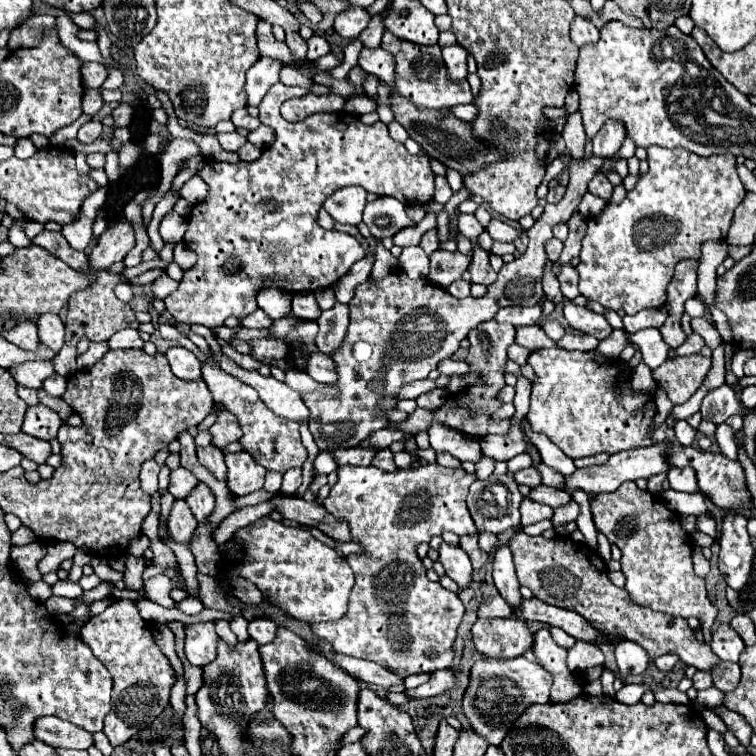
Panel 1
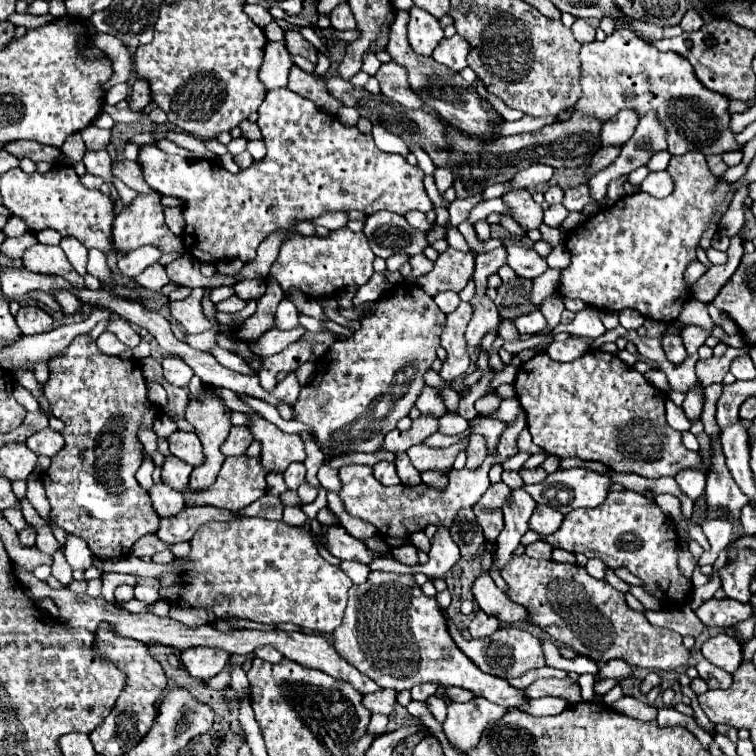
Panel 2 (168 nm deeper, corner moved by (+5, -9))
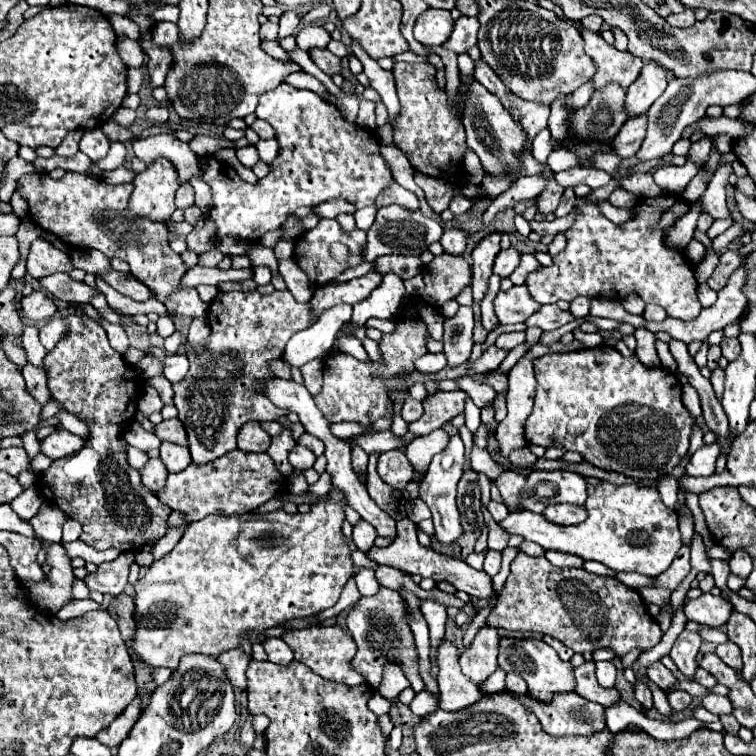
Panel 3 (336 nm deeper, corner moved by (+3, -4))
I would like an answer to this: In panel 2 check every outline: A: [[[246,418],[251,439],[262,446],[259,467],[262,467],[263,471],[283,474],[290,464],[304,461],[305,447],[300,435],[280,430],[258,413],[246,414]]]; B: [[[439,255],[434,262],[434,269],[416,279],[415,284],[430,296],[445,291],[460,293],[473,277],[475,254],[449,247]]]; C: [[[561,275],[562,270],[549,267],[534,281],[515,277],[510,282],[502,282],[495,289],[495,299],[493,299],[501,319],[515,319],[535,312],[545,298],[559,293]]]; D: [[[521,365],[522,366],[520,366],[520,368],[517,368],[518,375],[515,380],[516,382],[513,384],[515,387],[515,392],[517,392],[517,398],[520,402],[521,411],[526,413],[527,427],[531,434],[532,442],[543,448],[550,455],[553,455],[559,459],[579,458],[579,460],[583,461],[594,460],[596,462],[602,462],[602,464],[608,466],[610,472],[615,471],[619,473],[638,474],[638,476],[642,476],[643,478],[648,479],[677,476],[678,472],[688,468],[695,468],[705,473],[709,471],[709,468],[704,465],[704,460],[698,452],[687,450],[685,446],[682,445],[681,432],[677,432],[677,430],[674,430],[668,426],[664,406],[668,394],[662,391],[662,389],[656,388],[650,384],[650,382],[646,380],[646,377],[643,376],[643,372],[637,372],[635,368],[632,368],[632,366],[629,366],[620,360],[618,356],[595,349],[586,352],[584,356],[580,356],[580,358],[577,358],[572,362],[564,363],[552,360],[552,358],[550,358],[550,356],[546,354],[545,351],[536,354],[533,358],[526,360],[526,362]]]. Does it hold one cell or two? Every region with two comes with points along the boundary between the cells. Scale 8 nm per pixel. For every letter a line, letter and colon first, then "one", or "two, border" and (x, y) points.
A: one
B: one
C: two, border (533, 281), (530, 300), (537, 306)
D: one

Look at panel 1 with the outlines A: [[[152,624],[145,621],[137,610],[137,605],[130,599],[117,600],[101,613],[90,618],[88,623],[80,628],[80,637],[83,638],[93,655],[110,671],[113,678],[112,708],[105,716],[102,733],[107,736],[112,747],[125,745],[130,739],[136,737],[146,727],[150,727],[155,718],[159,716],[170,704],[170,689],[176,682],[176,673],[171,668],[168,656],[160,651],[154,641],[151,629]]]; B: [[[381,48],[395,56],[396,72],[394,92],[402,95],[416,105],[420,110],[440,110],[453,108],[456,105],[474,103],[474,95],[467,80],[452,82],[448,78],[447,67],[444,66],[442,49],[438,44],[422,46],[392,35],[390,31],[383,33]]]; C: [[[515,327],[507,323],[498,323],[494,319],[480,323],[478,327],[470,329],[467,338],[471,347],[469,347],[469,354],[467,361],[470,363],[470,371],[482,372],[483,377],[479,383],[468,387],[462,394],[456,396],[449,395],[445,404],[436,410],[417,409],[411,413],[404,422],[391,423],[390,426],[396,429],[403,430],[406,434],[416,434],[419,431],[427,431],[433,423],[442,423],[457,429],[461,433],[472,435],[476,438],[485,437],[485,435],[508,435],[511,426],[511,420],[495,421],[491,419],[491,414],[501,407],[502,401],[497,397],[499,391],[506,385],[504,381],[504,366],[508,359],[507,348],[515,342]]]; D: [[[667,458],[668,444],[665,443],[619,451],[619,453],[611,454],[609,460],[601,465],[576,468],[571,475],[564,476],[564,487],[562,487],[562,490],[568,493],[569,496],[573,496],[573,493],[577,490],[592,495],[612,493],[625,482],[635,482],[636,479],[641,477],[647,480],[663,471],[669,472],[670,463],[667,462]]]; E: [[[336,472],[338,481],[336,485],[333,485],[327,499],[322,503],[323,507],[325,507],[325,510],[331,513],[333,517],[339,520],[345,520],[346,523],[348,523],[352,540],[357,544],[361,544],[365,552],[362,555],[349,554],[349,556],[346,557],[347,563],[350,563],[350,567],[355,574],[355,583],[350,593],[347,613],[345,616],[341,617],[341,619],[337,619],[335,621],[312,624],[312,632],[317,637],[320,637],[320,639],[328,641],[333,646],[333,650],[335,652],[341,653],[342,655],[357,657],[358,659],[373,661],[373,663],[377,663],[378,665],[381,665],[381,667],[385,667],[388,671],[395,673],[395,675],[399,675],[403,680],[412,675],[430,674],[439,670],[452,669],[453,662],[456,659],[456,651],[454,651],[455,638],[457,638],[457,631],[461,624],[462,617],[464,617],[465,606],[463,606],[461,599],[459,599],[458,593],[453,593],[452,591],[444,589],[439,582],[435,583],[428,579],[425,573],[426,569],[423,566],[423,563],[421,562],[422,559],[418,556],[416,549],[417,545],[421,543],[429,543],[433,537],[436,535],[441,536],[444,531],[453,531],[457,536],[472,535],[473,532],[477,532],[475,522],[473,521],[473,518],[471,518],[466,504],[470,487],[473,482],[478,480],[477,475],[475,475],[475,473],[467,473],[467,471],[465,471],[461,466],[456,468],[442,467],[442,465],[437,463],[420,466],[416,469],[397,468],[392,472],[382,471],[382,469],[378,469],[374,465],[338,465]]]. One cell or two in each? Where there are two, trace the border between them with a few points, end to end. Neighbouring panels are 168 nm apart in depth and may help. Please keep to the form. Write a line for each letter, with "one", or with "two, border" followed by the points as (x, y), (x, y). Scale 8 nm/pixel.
A: one
B: one
C: one
D: one
E: one

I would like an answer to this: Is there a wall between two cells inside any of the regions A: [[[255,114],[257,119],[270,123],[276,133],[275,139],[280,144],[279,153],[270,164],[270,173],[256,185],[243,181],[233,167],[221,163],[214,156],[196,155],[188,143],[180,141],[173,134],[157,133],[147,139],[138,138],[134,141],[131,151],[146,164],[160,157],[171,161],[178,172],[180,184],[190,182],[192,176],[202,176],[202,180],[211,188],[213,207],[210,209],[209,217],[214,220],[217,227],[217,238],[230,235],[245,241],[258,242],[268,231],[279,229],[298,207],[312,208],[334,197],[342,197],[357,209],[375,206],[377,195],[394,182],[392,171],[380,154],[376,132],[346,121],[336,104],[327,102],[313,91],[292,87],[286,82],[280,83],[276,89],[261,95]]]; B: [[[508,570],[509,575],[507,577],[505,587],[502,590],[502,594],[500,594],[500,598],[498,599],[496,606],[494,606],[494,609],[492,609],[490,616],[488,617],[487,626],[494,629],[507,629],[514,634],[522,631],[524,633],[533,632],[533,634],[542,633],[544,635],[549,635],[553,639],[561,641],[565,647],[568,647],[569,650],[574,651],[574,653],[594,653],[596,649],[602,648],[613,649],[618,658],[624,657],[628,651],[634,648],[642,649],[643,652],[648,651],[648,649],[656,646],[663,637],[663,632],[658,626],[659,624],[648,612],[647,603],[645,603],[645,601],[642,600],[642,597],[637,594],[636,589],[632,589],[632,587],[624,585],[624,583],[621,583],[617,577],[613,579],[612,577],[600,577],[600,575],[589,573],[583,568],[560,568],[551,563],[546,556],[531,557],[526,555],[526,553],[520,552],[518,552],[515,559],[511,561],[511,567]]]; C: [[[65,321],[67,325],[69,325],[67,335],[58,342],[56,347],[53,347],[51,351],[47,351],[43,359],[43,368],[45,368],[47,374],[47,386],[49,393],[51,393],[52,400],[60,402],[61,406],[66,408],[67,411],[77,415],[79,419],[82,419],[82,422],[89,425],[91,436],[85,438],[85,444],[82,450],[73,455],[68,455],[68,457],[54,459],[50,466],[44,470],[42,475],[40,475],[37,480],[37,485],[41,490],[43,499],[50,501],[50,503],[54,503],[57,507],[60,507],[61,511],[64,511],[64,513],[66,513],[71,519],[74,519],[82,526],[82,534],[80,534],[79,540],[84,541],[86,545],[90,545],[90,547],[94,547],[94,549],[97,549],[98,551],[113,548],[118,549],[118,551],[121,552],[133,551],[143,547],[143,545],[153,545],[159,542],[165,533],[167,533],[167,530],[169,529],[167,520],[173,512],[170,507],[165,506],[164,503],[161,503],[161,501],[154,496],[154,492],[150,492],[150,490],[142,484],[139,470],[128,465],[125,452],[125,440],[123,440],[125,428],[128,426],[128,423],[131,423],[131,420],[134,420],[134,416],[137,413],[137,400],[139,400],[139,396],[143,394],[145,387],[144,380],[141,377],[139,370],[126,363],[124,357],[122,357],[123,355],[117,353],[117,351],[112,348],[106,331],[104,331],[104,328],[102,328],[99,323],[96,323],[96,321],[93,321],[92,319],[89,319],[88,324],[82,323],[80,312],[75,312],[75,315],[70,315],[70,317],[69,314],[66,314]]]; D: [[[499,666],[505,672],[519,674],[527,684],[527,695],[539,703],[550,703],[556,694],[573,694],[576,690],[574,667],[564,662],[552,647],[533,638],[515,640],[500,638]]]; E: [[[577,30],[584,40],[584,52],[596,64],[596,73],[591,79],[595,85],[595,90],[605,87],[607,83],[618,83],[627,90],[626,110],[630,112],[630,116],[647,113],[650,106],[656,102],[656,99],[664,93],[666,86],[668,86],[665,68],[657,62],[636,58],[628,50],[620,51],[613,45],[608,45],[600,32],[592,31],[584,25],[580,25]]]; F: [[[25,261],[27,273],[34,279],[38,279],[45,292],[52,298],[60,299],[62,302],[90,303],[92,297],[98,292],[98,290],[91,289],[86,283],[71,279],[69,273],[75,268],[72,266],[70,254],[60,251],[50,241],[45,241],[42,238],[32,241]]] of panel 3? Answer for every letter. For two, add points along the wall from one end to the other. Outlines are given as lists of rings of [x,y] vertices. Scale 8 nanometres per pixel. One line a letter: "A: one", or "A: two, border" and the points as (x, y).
A: one
B: one
C: one
D: one
E: two, border (649, 62), (639, 70), (638, 76), (627, 90)
F: two, border (68, 273), (58, 272), (38, 279)

